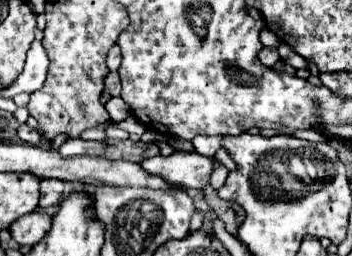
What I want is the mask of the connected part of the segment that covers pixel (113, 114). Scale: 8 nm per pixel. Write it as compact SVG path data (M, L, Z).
M112 97L108 103L106 103L106 111L110 113L110 119L126 119L130 115L130 109L128 105L124 105L124 101L120 97Z

